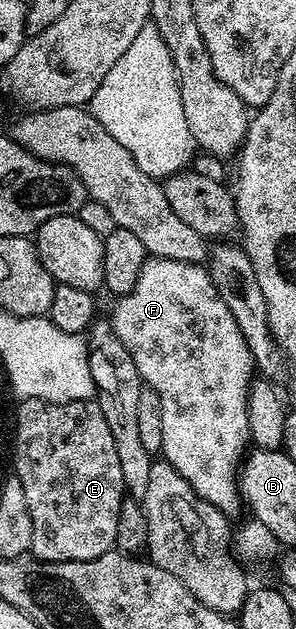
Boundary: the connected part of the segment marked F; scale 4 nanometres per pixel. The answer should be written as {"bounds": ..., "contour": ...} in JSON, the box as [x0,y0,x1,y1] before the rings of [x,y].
{"bounds":[111,255,255,519],"contour":[[[149,255],[146,256],[145,262],[143,263],[143,271],[139,271],[139,279],[135,279],[135,287],[131,287],[131,291],[120,294],[120,296],[118,296],[114,301],[117,302],[115,302],[113,305],[113,317],[111,316],[111,324],[113,330],[115,331],[115,335],[119,335],[119,343],[123,343],[123,347],[127,347],[127,351],[131,351],[131,359],[135,359],[135,367],[139,371],[142,382],[144,382],[148,389],[155,391],[155,395],[159,395],[159,403],[163,407],[163,447],[161,448],[161,453],[163,454],[164,460],[169,461],[171,463],[171,467],[175,467],[175,471],[179,471],[179,475],[183,475],[183,479],[187,479],[187,483],[191,483],[191,487],[200,495],[200,497],[203,498],[204,501],[211,503],[219,511],[223,511],[226,517],[230,519],[236,518],[236,513],[239,512],[240,509],[243,509],[239,470],[247,456],[247,450],[251,445],[249,439],[249,424],[247,423],[247,399],[249,398],[249,387],[255,380],[255,366],[253,364],[253,356],[251,355],[251,351],[247,347],[247,339],[243,339],[243,331],[239,331],[239,323],[235,323],[235,318],[231,315],[231,311],[227,311],[227,303],[223,303],[223,299],[219,295],[219,291],[213,282],[213,276],[210,275],[208,268],[201,263],[192,265],[186,261],[180,261],[179,259],[163,259],[162,257]]]}

